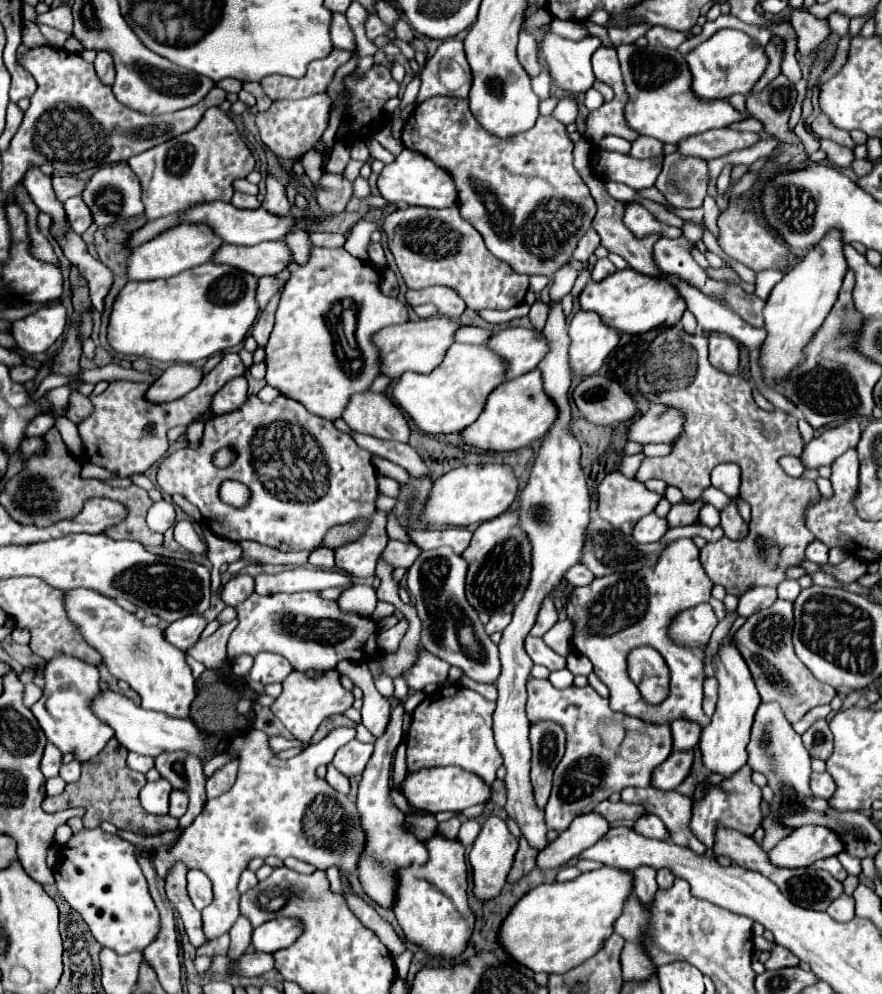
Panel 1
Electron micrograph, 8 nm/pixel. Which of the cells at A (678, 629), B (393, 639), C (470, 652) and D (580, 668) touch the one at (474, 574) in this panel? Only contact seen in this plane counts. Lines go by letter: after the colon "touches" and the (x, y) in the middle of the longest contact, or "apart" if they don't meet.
A: apart
B: apart
C: touches (464, 585)
D: apart

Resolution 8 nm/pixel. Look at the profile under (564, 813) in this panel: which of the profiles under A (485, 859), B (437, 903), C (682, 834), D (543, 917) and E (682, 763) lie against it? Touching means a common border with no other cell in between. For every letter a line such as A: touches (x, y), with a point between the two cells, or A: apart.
A: apart
B: apart
C: touches (634, 786)
D: apart
E: touches (657, 766)

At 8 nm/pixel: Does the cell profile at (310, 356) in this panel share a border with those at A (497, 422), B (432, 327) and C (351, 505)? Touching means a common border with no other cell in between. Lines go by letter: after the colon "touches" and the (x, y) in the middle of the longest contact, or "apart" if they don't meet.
A: apart
B: touches (376, 347)
C: touches (307, 408)

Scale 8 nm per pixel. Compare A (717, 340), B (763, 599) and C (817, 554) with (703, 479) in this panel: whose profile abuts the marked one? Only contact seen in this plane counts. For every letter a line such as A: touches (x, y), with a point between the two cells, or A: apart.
A: touches (713, 364)
B: touches (756, 587)
C: touches (806, 547)

